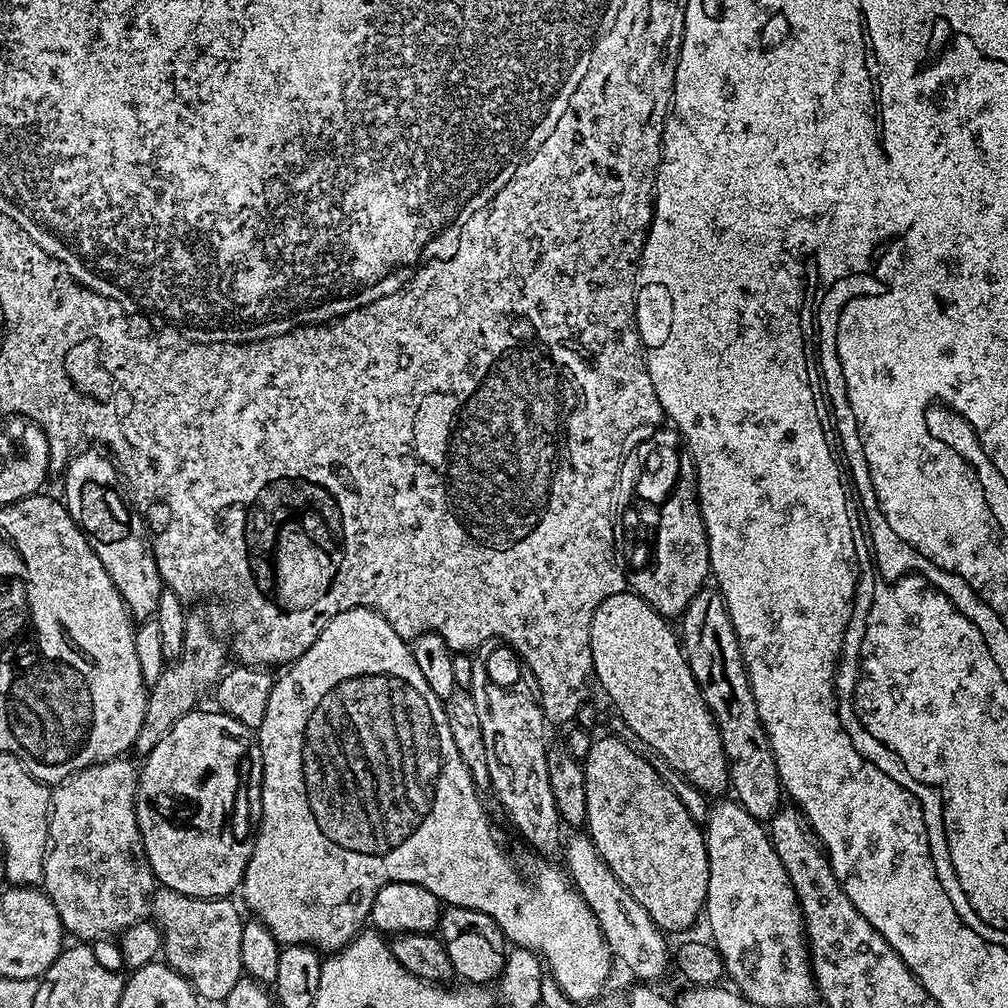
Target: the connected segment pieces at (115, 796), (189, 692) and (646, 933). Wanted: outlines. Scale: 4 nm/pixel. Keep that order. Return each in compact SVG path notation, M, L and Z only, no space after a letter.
M117 758L107 760L104 764L95 764L90 768L83 768L75 772L68 780L55 785L50 792L50 811L48 813L48 852L44 856L44 879L42 890L54 902L54 910L58 910L58 918L62 922L65 933L69 937L77 936L80 942L92 942L95 936L104 936L107 932L120 934L132 925L143 921L150 912L150 901L157 891L158 881L148 865L148 859L144 853L144 843L140 837L140 827L136 821L136 782L138 779L138 768L131 764L128 758Z
M189 615L186 619L184 631L184 645L177 660L171 661L165 667L164 673L148 689L146 702L146 718L142 718L142 730L138 730L135 751L146 754L170 734L170 726L178 722L187 712L197 707L196 699L200 696L200 688L211 689L219 684L221 676L226 671L228 652L212 637L212 632L199 620L198 617Z
M576 830L572 837L562 844L562 858L568 862L566 871L582 899L590 906L592 913L604 931L604 937L612 949L615 959L620 960L637 976L640 982L656 982L664 976L668 968L668 944L665 933L650 918L640 903L618 882L614 870L598 854L591 836L585 831Z

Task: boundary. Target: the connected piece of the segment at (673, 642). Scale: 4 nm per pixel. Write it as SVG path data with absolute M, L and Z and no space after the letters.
M625 590L606 598L590 626L590 650L592 651L592 670L595 679L600 679L606 695L612 699L618 715L624 719L624 728L634 730L646 746L658 750L674 770L678 770L698 791L716 798L729 791L728 759L722 750L722 738L712 717L712 711L702 698L696 685L694 674L682 651L681 641L672 633L667 619L659 616L640 596L631 590Z

